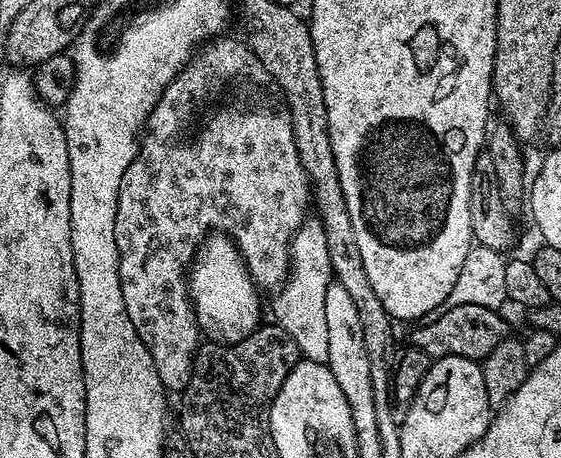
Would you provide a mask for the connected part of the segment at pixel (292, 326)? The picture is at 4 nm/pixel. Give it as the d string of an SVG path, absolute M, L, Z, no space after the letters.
M308 215L294 233L290 243L291 268L288 280L279 288L280 292L272 307L275 322L284 327L295 339L299 352L309 361L326 364L328 357L328 321L325 316L324 299L328 287L334 283L331 259L328 254L327 235L316 215Z

